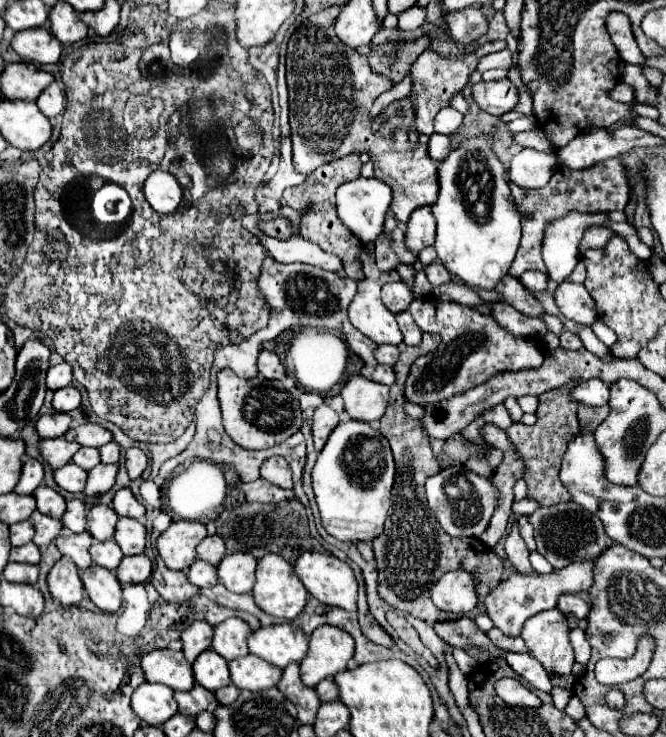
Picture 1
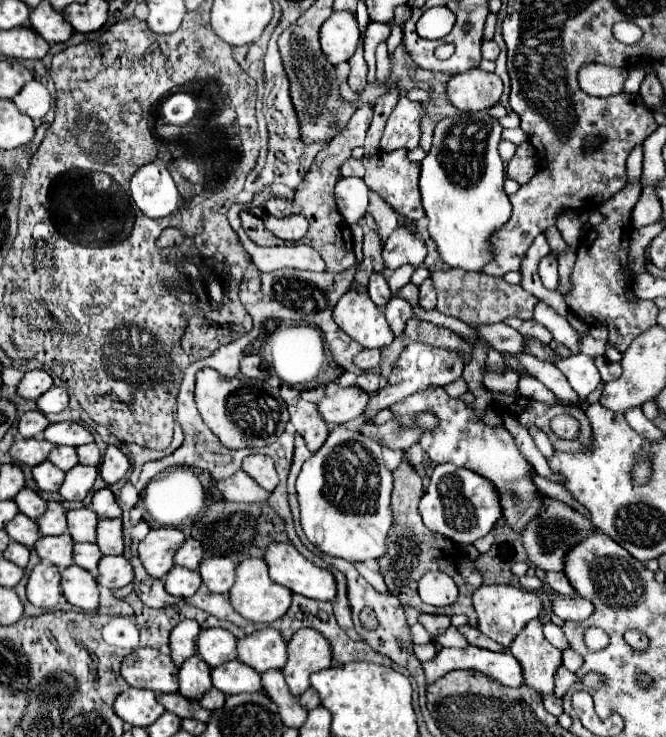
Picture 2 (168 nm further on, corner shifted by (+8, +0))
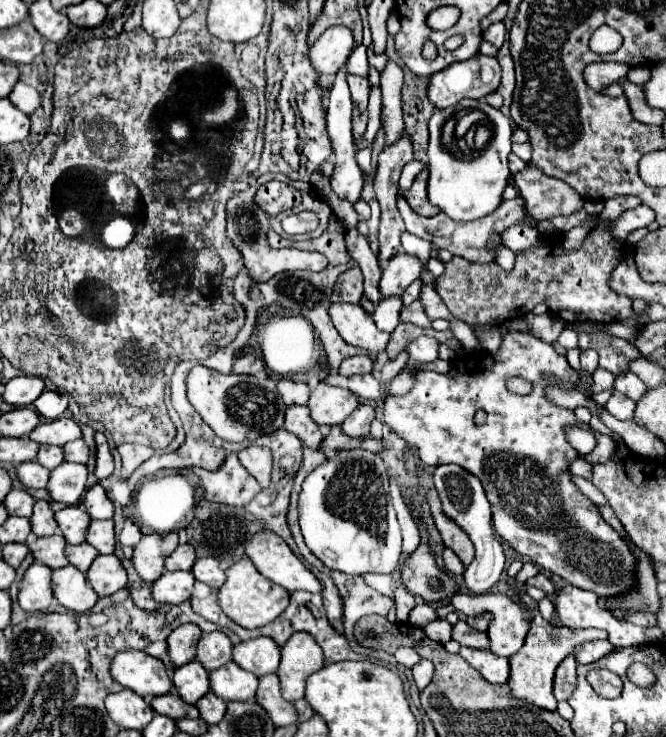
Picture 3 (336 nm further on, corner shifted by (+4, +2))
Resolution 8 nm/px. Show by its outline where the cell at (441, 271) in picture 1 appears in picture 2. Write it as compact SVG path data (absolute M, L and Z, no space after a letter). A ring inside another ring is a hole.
M430 278L420 286L420 300L418 300L418 304L420 304L422 310L434 310L434 306L436 306L436 290L434 290Z

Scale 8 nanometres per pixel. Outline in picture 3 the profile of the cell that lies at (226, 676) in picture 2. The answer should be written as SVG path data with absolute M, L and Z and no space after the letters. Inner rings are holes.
M228 662L226 666L210 672L210 686L226 702L248 702L256 696L258 678L252 672L236 666L236 662Z

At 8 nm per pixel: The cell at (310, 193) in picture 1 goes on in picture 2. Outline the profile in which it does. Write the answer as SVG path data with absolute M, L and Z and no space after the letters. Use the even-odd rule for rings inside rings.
M362 104L354 112L354 116L350 118L346 128L338 136L332 138L332 144L328 144L328 148L324 152L320 152L320 156L316 156L316 160L312 164L312 170L304 176L304 180L296 188L296 196L292 200L294 202L294 212L310 214L312 224L310 224L308 234L302 238L302 242L320 252L320 256L326 262L328 272L344 272L344 270L352 268L352 264L356 264L356 256L352 258L354 246L352 246L350 226L340 216L340 212L336 208L336 202L334 202L334 184L340 180L340 170L338 168L350 158L352 148L364 144L364 136L366 136L366 130L370 126L370 120L372 120L372 108L368 104Z

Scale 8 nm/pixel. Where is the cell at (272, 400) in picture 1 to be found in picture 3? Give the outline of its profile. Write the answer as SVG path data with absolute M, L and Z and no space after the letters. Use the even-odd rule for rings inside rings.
M194 366L188 374L188 400L202 420L226 442L254 442L260 436L282 428L286 404L278 394L276 382L268 376L236 376Z

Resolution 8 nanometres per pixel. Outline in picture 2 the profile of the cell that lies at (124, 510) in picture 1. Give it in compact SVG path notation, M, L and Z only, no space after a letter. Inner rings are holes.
M102 488L94 492L92 510L98 514L98 518L120 518L122 516L122 508L118 506L110 488Z

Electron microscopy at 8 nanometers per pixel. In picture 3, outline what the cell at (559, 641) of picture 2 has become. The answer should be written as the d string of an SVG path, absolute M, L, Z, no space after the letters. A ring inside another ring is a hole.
M540 600L538 602L538 608L540 608L540 614L546 622L552 622L554 616L556 616L556 608L554 608L554 602L552 600Z

